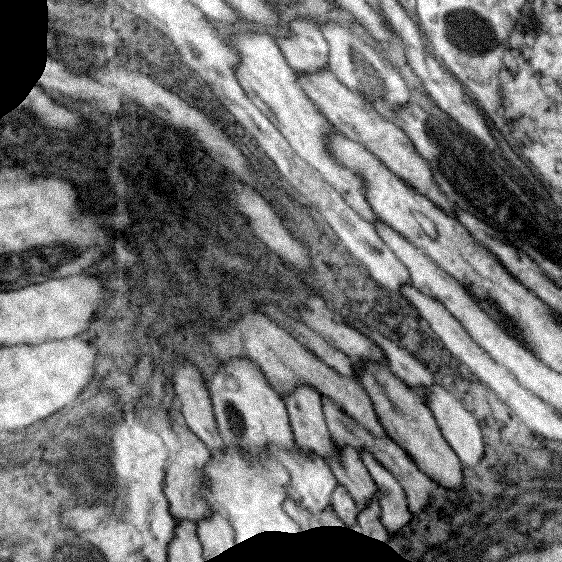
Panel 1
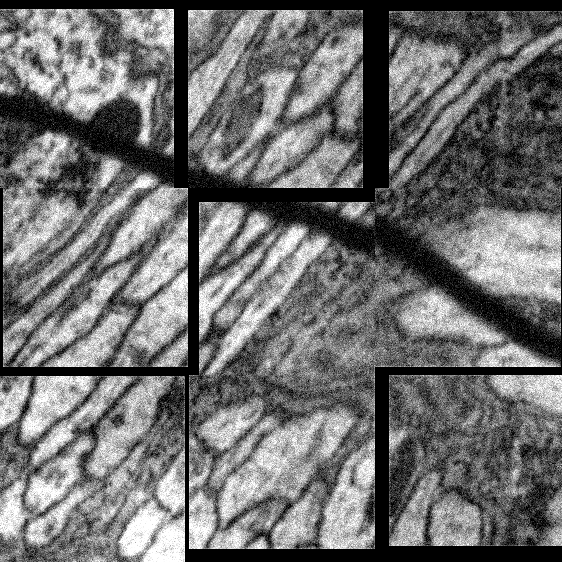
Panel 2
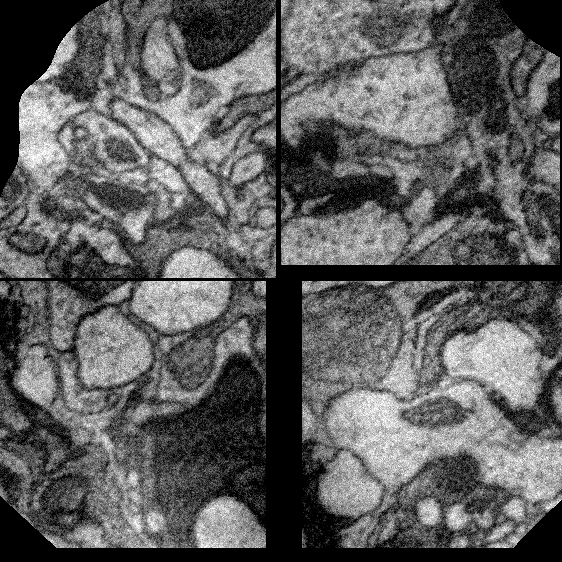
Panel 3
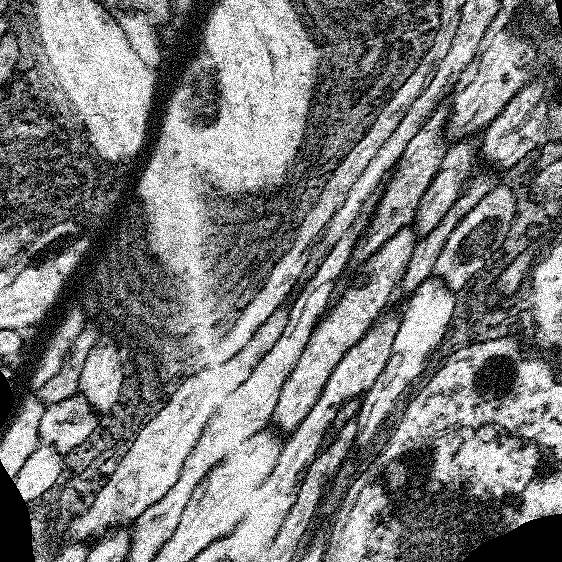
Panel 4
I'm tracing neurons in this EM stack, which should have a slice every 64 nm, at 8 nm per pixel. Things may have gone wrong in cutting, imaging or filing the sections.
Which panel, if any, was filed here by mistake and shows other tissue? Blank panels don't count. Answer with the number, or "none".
3

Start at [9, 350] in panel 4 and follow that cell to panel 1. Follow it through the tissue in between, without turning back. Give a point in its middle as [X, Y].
[313, 480]

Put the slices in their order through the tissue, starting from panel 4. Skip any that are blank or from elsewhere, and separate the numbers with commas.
4, 2, 1

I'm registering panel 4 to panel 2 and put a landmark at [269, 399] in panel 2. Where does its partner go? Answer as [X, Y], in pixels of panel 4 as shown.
[121, 314]

